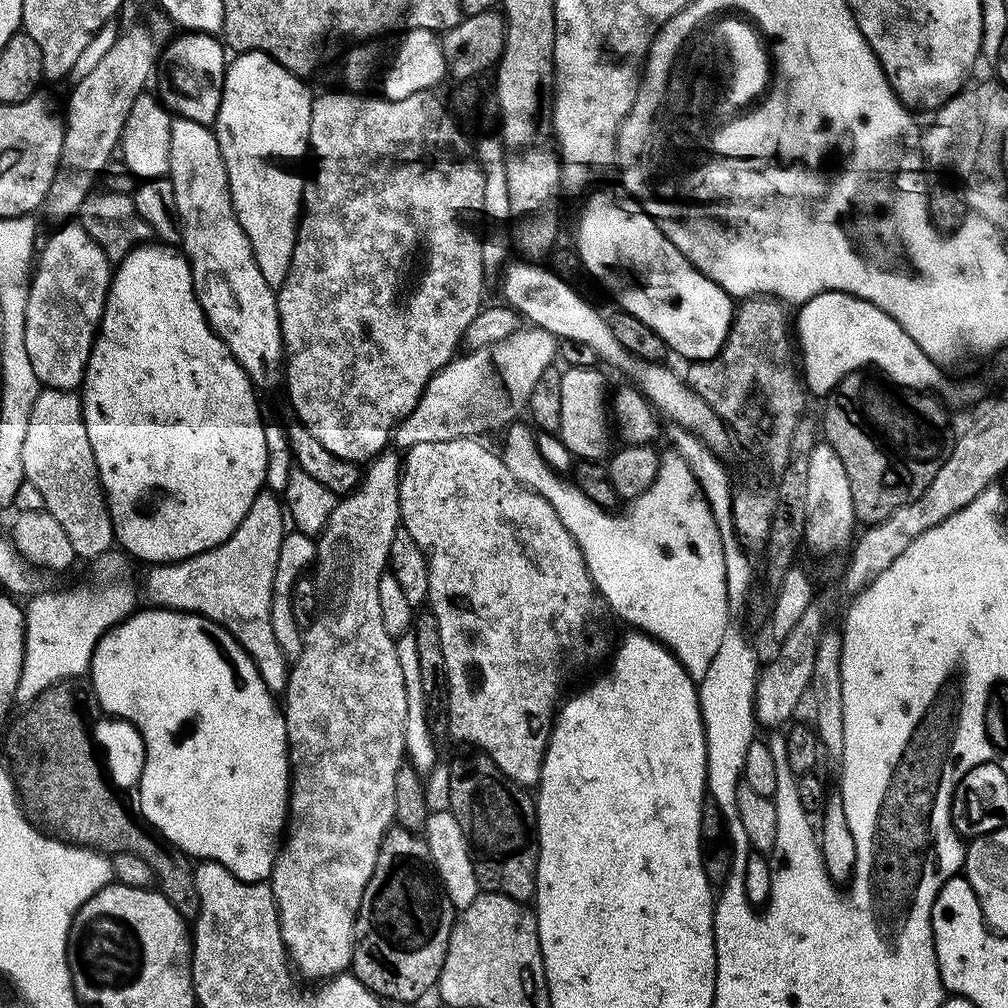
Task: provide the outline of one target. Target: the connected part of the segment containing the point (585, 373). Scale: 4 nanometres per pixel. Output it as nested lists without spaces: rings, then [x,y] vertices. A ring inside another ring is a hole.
[[[567,367],[560,377],[561,387],[561,421],[559,422],[558,438],[566,446],[567,450],[577,459],[600,460],[604,454],[609,453],[608,448],[608,426],[610,430],[610,420],[608,417],[608,392],[606,396],[606,380],[597,367]]]

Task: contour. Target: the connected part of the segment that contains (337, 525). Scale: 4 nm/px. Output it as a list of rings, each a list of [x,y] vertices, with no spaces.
[[[388,450],[383,454],[375,457],[367,465],[366,471],[361,475],[360,485],[349,492],[347,496],[341,496],[336,501],[336,505],[333,508],[333,513],[330,514],[329,520],[325,526],[319,532],[318,539],[316,540],[316,559],[314,561],[314,573],[316,572],[316,596],[320,599],[320,605],[316,608],[316,617],[312,620],[312,625],[303,629],[304,645],[302,646],[302,654],[291,665],[288,673],[288,687],[284,689],[282,693],[282,711],[284,714],[284,721],[286,722],[286,734],[288,735],[288,767],[290,769],[290,783],[288,785],[288,814],[289,817],[286,821],[286,835],[283,837],[282,843],[279,845],[276,853],[276,861],[272,863],[272,874],[270,877],[270,887],[274,898],[276,899],[276,908],[280,912],[280,929],[282,930],[282,938],[284,939],[284,945],[288,947],[289,961],[294,965],[295,971],[299,973],[301,977],[309,976],[310,979],[316,980],[312,982],[323,982],[333,976],[339,976],[347,973],[352,966],[352,951],[354,950],[354,926],[356,925],[356,915],[360,909],[360,903],[362,902],[362,894],[366,890],[366,882],[370,882],[370,874],[374,874],[374,862],[378,862],[378,850],[382,846],[384,841],[384,835],[388,832],[389,828],[393,827],[396,815],[394,814],[394,774],[398,774],[400,765],[405,761],[406,753],[404,751],[404,727],[406,726],[406,678],[402,678],[402,666],[398,662],[398,650],[396,649],[396,640],[389,636],[386,626],[382,626],[382,606],[378,603],[378,582],[386,575],[386,569],[388,568],[388,555],[390,554],[390,542],[394,542],[394,534],[401,527],[400,523],[400,470],[402,467],[402,460],[395,451]]]

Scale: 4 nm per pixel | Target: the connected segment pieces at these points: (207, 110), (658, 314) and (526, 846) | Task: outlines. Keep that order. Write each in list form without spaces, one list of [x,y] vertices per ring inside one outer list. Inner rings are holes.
[[[185,31],[177,40],[163,45],[158,56],[158,99],[173,117],[215,125],[224,89],[224,52],[225,45],[215,35],[200,32]]]
[[[600,188],[588,201],[584,204],[584,209],[580,212],[580,221],[576,224],[576,252],[580,255],[580,264],[597,280],[600,284],[605,284],[612,291],[612,296],[617,300],[619,307],[623,311],[634,314],[634,318],[639,318],[641,322],[646,322],[646,326],[650,326],[650,330],[654,330],[654,334],[658,334],[658,338],[662,338],[665,349],[677,352],[680,356],[685,356],[685,361],[695,362],[697,360],[713,360],[715,356],[722,350],[722,346],[728,337],[728,331],[732,325],[734,315],[734,297],[726,291],[722,286],[718,286],[718,282],[714,282],[710,278],[706,278],[706,274],[702,274],[687,258],[682,254],[682,250],[678,250],[678,246],[674,246],[674,242],[670,242],[670,238],[666,238],[666,234],[656,223],[654,217],[649,212],[644,211],[643,204],[635,200],[632,196],[625,194],[623,191],[615,192],[612,188]]]
[[[471,755],[462,757],[448,772],[447,811],[458,818],[466,834],[480,889],[531,901],[536,895],[536,801],[510,777],[500,775],[489,756]]]

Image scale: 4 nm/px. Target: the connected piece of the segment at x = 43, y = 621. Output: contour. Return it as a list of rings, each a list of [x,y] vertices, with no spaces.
[[[104,580],[101,584],[86,584],[66,592],[41,591],[33,595],[24,608],[24,661],[16,700],[27,706],[48,688],[68,682],[64,680],[71,676],[83,672],[85,675],[91,669],[98,642],[125,614],[133,611],[135,590],[137,585],[135,588],[128,580]]]

